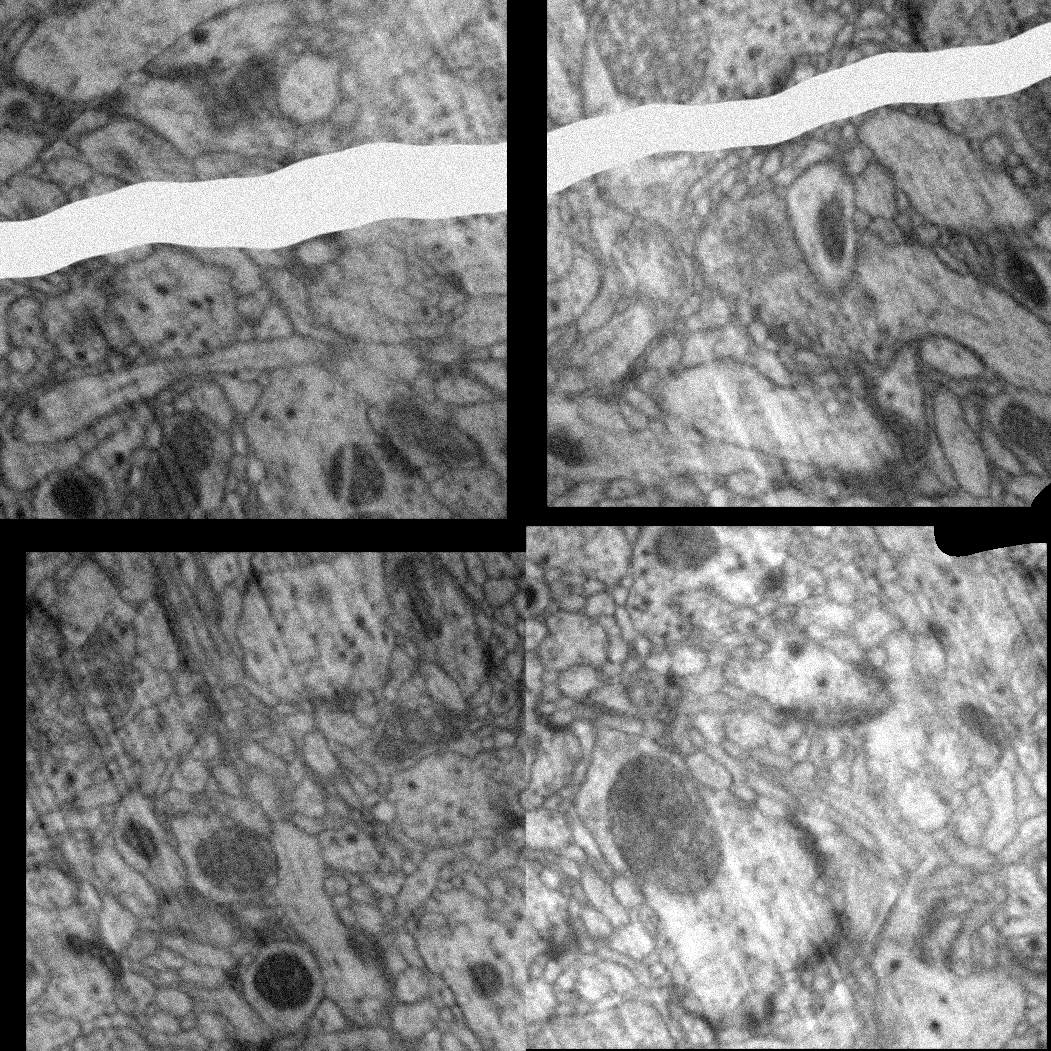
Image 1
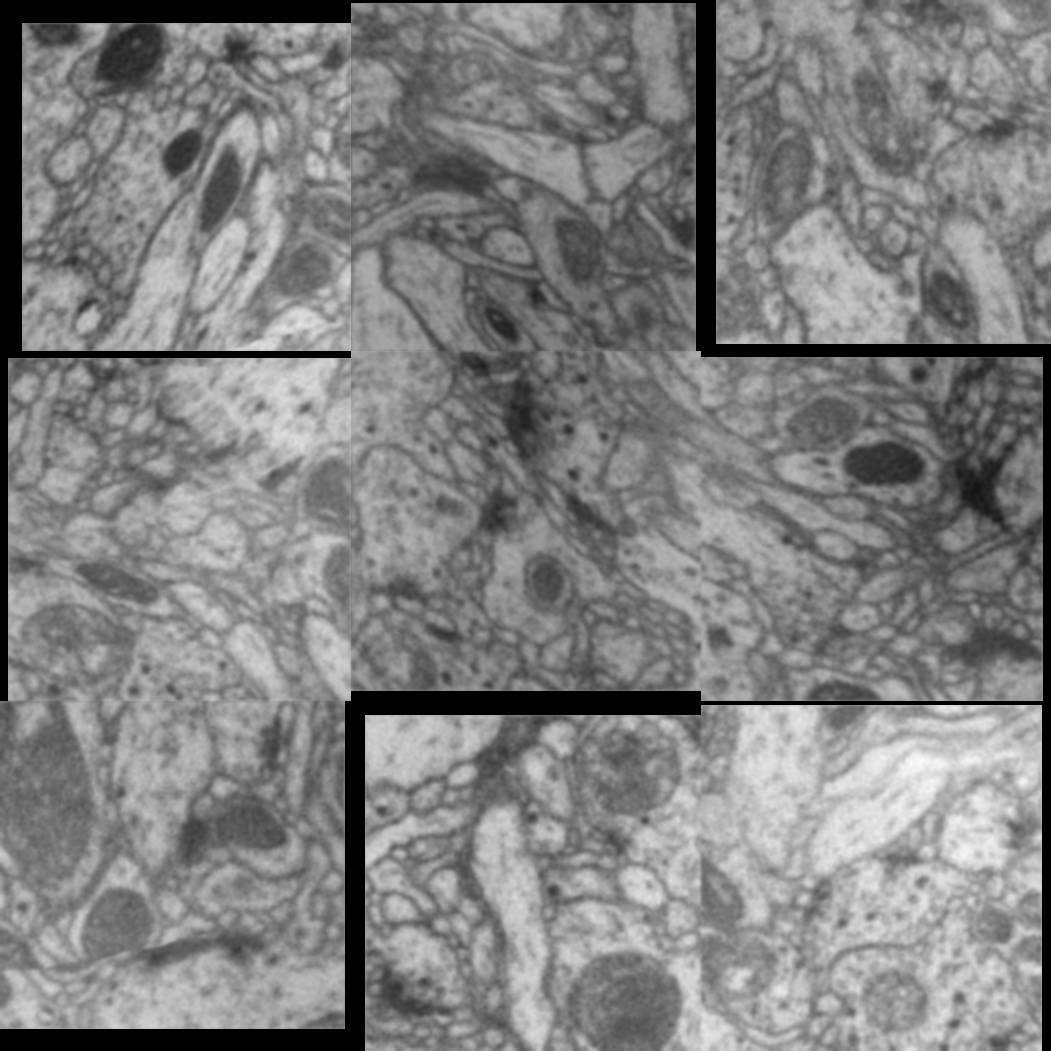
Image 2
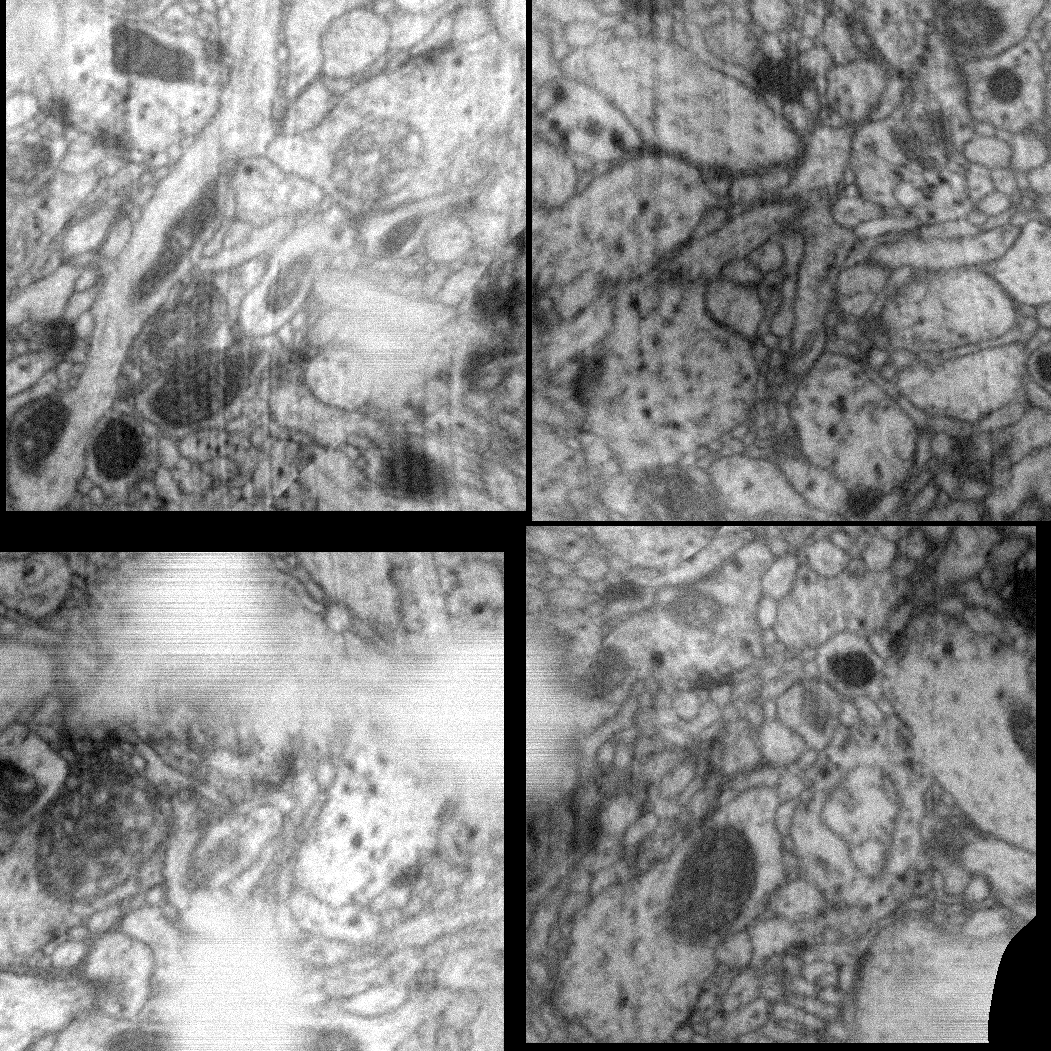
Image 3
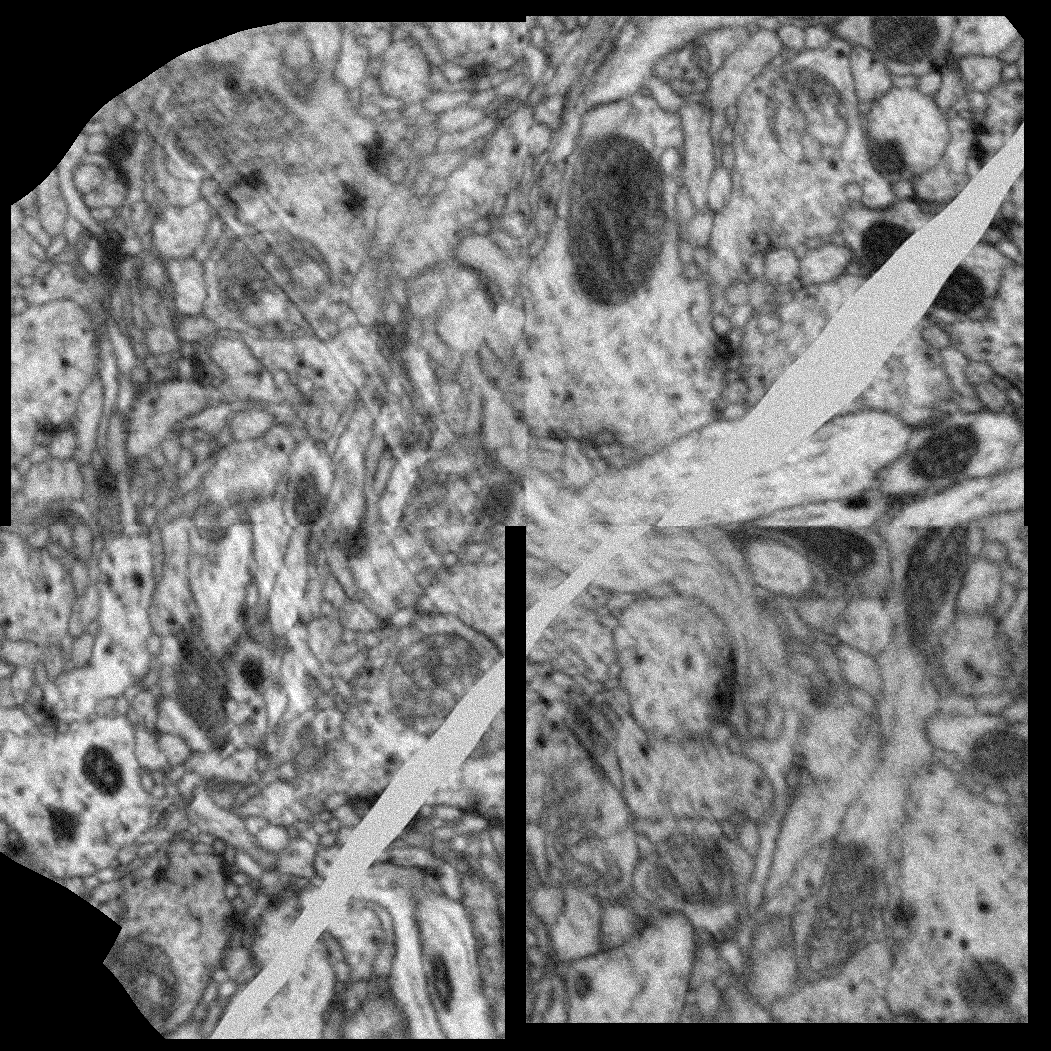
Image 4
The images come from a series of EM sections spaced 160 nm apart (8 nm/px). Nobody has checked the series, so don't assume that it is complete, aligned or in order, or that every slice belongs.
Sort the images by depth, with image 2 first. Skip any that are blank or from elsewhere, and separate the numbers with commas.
2, 4, 1, 3

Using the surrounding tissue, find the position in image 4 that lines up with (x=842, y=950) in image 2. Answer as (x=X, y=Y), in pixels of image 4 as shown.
(x=470, y=607)

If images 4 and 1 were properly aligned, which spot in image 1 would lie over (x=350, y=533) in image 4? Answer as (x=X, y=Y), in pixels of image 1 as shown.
(x=82, y=934)

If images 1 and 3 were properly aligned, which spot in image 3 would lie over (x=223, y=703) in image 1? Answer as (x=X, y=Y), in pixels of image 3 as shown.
(x=234, y=161)

